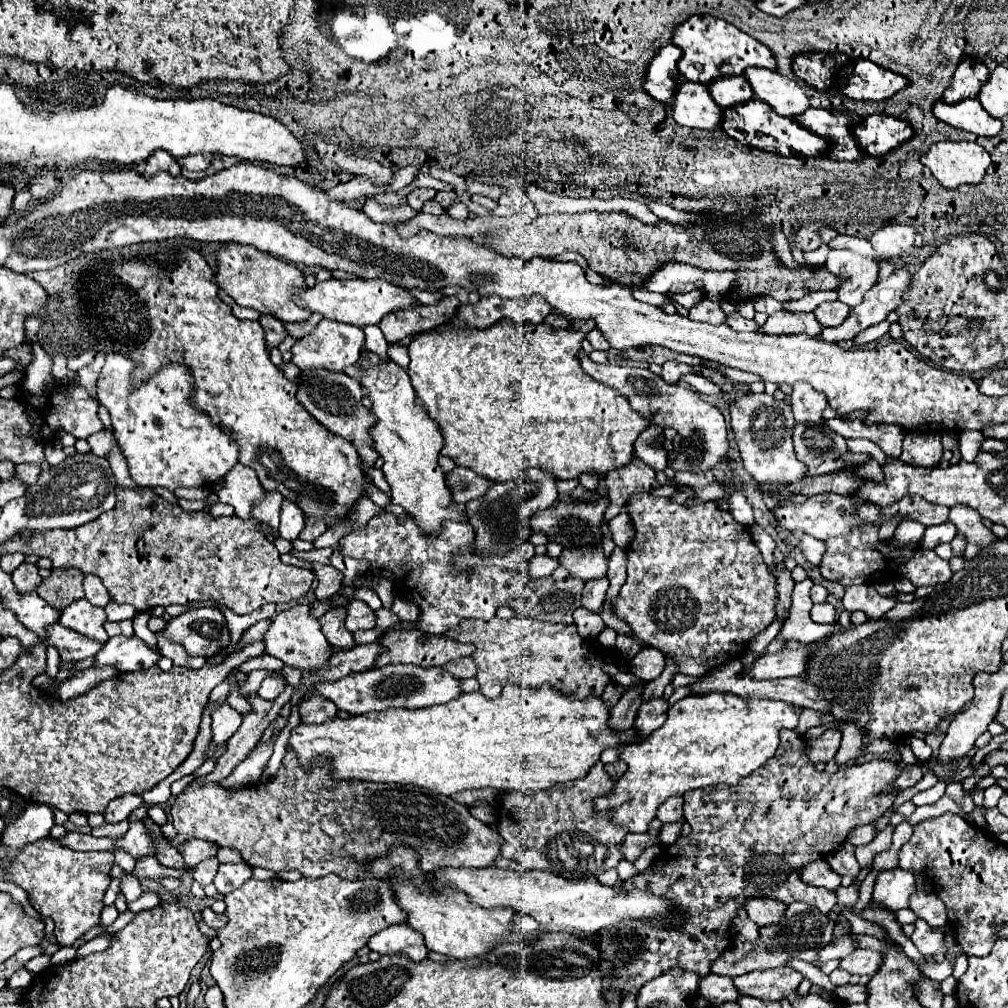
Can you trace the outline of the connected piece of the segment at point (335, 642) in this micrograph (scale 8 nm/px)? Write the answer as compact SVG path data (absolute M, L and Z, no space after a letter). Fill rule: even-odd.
M333 607L319 621L321 621L321 631L325 633L327 641L333 647L339 647L339 649L353 649L355 647L353 635L343 625L343 621L345 621L345 607Z

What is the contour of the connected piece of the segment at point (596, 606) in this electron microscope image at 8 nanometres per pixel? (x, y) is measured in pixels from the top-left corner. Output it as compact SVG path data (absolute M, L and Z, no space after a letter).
M601 577L595 581L587 581L585 589L583 589L583 607L591 609L591 611L601 611L603 601L605 601L605 593L609 587L609 579Z

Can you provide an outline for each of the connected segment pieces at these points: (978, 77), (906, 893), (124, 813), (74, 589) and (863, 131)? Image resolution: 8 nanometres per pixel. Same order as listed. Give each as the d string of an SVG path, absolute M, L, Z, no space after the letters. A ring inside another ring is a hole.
M963 57L953 73L951 85L943 93L945 103L957 103L963 99L977 97L983 81L987 81L989 69L975 57Z
M895 867L877 875L873 885L873 899L881 901L893 911L899 911L909 905L909 897L913 895L913 891L915 891L913 873Z
M121 795L117 799L113 799L105 811L105 821L107 823L119 823L125 821L129 817L131 811L135 811L137 807L143 805L143 797L141 795Z
M53 567L51 575L37 587L41 599L55 609L65 609L83 597L83 573L73 567Z
M869 115L861 119L861 125L853 129L857 133L857 141L861 141L861 149L865 149L871 157L881 157L907 141L913 135L911 125L891 115Z

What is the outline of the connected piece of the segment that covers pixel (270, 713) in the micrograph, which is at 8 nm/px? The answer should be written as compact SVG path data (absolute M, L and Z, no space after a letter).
M287 685L287 689L273 701L265 701L257 695L249 697L247 701L253 705L253 711L243 715L243 723L237 729L237 733L227 741L227 751L217 759L217 765L211 773L197 777L195 781L203 785L203 781L213 781L219 783L221 779L225 779L227 775L231 775L231 771L245 759L249 757L249 753L255 749L255 745L259 743L263 731L271 725L271 721L275 721L279 717L281 707L291 699L293 695L293 687Z

